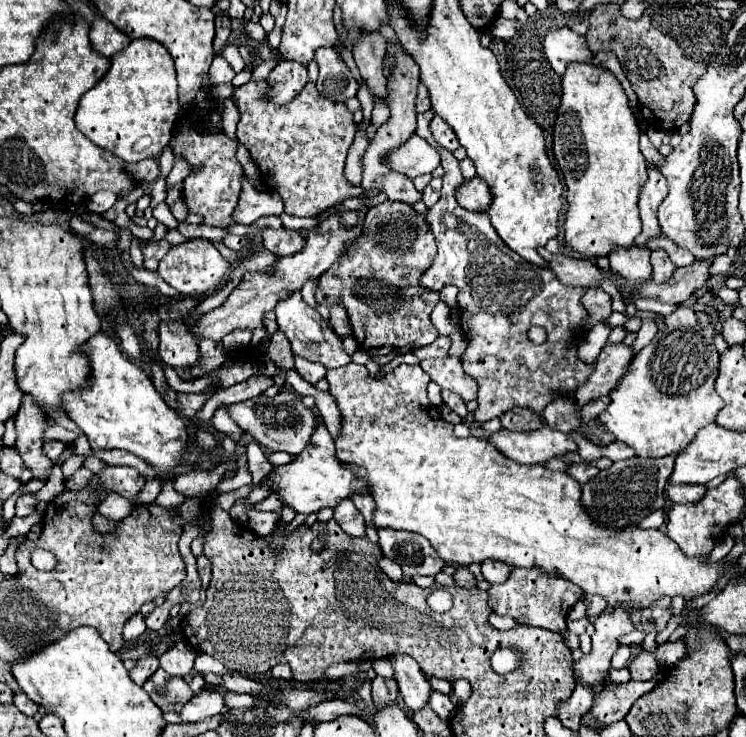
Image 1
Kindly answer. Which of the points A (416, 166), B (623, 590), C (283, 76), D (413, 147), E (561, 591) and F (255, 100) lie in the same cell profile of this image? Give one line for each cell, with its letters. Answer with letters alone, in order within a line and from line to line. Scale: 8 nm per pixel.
A D
B
C
E
F

